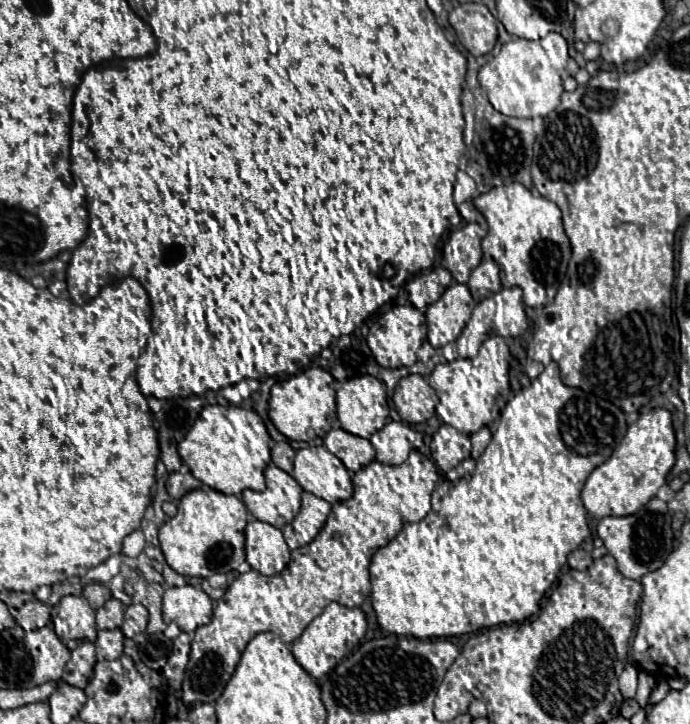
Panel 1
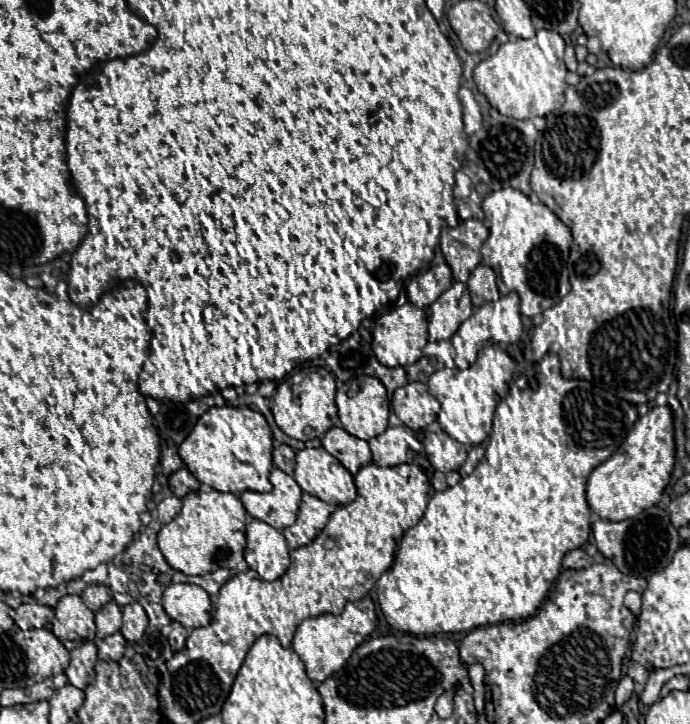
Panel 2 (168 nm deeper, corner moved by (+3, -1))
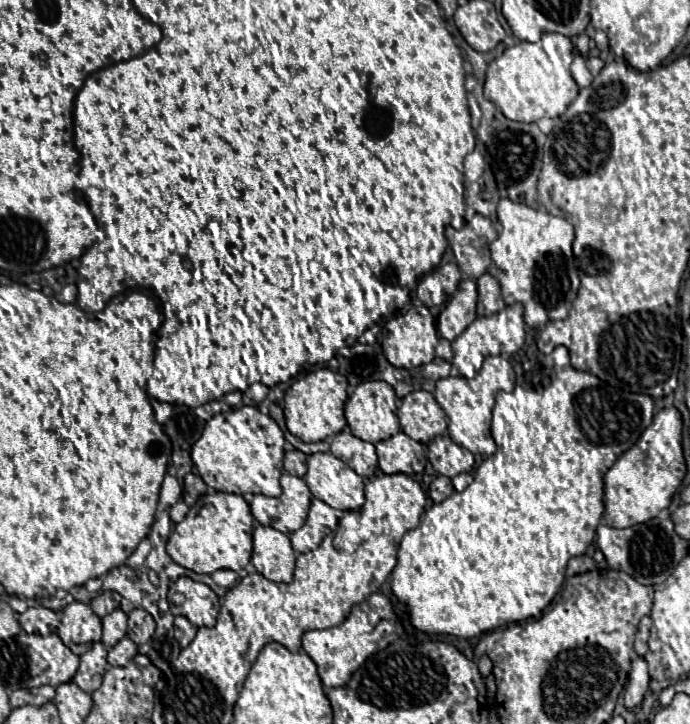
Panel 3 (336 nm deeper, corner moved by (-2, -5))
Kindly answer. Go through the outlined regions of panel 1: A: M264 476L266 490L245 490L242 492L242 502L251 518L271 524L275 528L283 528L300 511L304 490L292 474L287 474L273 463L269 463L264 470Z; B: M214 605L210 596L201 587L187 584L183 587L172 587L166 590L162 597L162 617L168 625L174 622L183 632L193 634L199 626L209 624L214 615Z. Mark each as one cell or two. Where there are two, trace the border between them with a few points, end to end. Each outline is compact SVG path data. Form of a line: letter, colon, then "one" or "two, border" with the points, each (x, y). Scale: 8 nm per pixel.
A: one
B: one

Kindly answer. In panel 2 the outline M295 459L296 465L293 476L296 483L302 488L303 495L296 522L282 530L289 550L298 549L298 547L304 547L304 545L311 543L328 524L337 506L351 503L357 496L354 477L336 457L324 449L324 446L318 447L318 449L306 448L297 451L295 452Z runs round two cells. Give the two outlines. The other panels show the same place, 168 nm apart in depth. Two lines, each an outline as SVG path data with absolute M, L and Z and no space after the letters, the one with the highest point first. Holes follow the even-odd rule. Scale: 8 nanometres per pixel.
M324 446L297 451L295 459L293 476L302 492L336 506L346 505L356 499L354 477Z
M303 492L296 522L282 530L289 550L311 543L324 529L337 506L326 503L310 493Z

